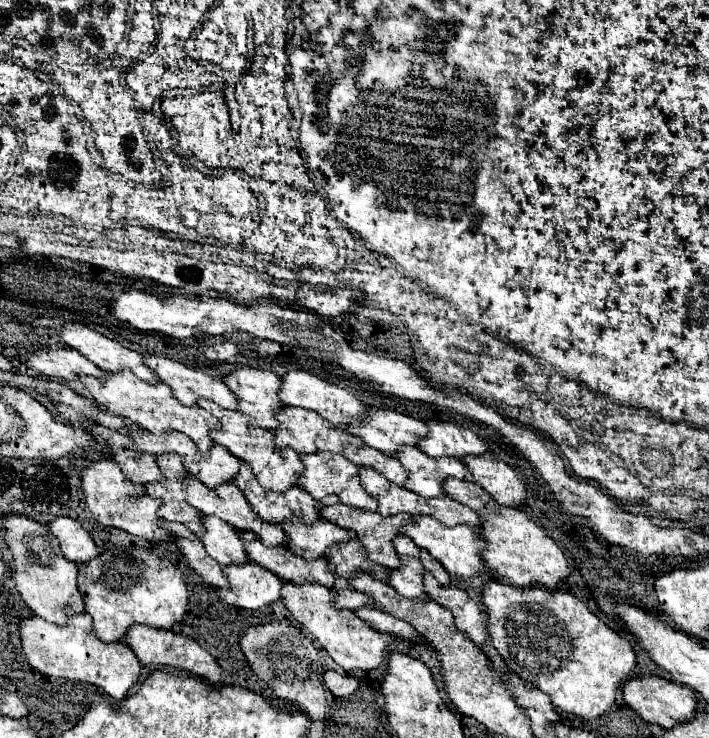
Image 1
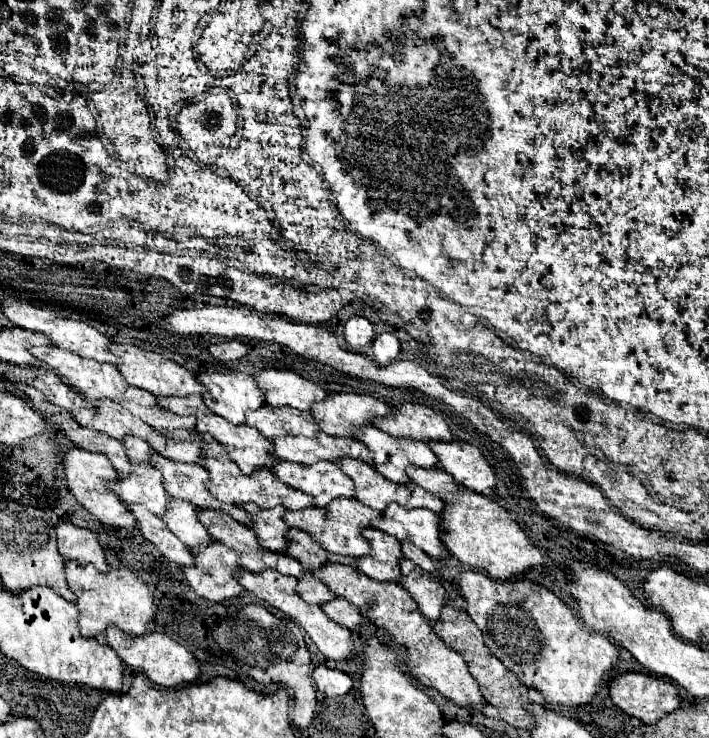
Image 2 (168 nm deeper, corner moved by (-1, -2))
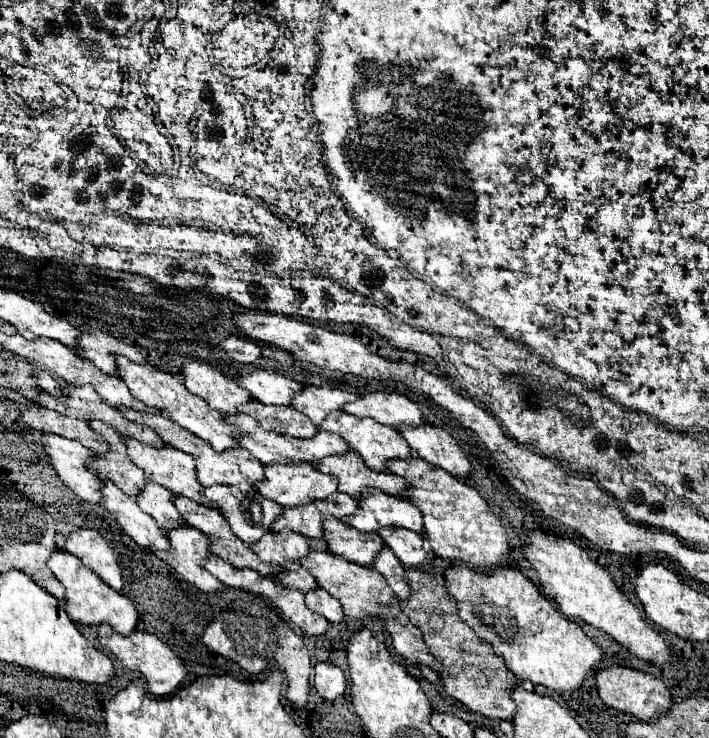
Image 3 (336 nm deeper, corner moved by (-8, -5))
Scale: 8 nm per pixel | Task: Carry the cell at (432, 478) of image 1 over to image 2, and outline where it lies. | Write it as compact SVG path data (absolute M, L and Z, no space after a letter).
M375 426L355 430L355 436L373 452L375 470L395 484L411 482L407 476L409 466L425 470L439 466L439 458L431 452L429 446L425 446L425 442L397 442L397 438Z

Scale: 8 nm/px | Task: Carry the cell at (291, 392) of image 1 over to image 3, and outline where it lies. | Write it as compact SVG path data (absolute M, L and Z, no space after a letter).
M262 369L236 377L236 383L248 389L250 395L264 405L288 405L288 399L302 389L300 383L280 373L268 373Z

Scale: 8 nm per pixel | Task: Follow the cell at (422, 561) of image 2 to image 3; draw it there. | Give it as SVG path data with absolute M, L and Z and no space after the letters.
M384 527L378 531L384 545L402 561L404 567L418 567L426 559L424 539L420 533L412 533L404 527Z

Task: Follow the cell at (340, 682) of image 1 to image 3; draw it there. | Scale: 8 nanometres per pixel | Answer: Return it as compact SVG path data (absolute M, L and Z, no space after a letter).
M316 663L316 667L314 667L314 689L322 699L334 701L336 697L342 697L346 691L346 677L332 663Z

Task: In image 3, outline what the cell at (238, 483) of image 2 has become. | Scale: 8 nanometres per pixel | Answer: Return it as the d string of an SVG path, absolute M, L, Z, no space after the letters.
M144 413L144 415L140 415L138 423L148 425L150 429L154 429L164 443L170 443L170 445L174 445L176 449L192 455L194 461L196 461L196 479L198 479L198 483L204 485L204 487L222 483L222 485L236 485L240 491L248 493L248 491L256 491L256 489L252 489L252 485L254 485L256 481L260 481L260 477L264 477L264 467L260 465L260 461L256 461L256 457L252 457L252 453L248 453L248 451L242 449L242 447L238 447L238 449L236 449L236 447L234 447L234 449L224 449L224 451L216 453L216 451L212 449L212 445L208 445L206 441L200 441L200 437L196 437L194 433L188 433L186 429L180 429L176 423L168 421L168 419L162 417L162 415Z

